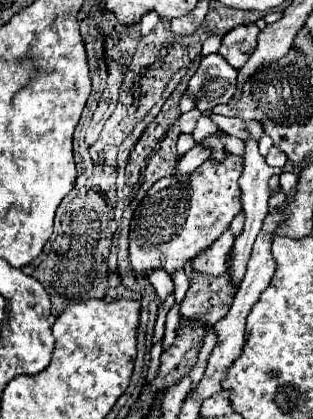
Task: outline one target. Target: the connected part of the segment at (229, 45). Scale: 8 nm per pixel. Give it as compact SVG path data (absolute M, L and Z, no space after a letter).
M255 23L235 27L221 41L221 49L219 49L221 57L225 57L235 69L241 69L257 47L257 35L259 35L259 27Z

